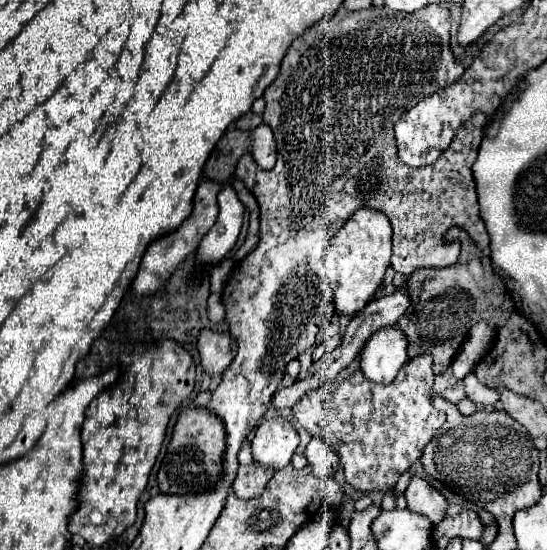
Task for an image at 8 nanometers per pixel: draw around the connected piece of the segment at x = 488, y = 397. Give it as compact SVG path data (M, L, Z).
M474 373L464 377L464 385L466 385L466 395L480 407L486 405L496 405L498 403L498 391L490 389L488 385L484 385L482 381L478 381L478 377Z

